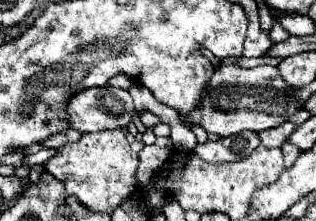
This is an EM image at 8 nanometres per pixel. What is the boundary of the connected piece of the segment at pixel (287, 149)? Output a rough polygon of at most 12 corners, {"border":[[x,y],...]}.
{"border":[[286,142],[281,147],[286,166],[295,162],[300,150]]}

